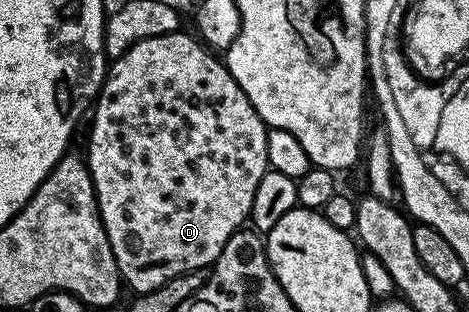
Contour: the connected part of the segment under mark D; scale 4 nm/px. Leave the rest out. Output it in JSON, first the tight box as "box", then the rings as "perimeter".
{"box":[87,30,269,292],"perimeter":[[[184,30],[171,32],[169,35],[151,36],[149,39],[139,40],[129,51],[123,53],[117,59],[112,60],[111,66],[108,68],[105,81],[101,85],[101,92],[97,94],[95,106],[91,111],[91,119],[93,115],[93,128],[89,131],[89,155],[87,154],[87,162],[89,164],[89,172],[93,178],[93,188],[97,194],[97,209],[101,213],[101,223],[105,227],[107,233],[107,241],[111,245],[111,253],[117,262],[117,268],[121,271],[122,280],[126,284],[129,283],[134,287],[134,292],[150,291],[159,285],[163,285],[167,281],[171,281],[175,277],[179,277],[188,271],[200,271],[202,269],[212,268],[217,262],[219,253],[223,253],[223,245],[227,245],[229,238],[236,231],[242,230],[243,224],[249,219],[249,210],[251,209],[251,201],[255,201],[255,189],[259,189],[259,181],[263,181],[266,171],[269,170],[269,162],[267,161],[267,130],[264,121],[259,117],[259,113],[255,113],[255,109],[251,105],[251,101],[247,101],[247,93],[243,93],[243,89],[239,89],[239,85],[235,81],[235,77],[231,77],[231,73],[225,68],[224,62],[212,50],[206,49],[192,34],[184,35]]]}

